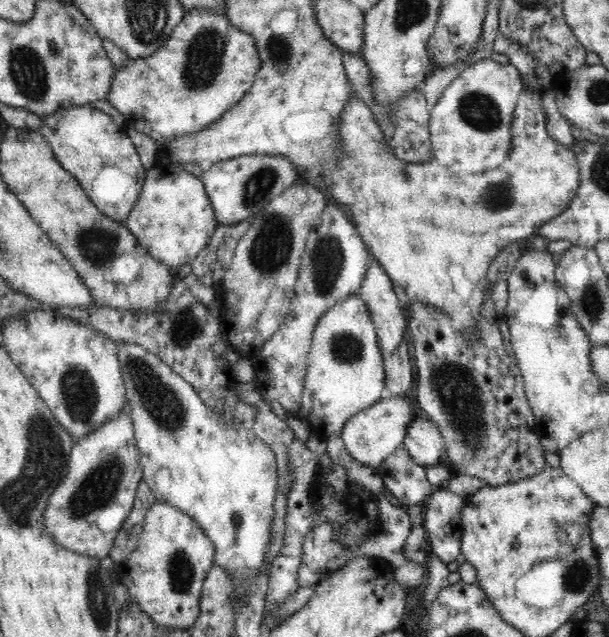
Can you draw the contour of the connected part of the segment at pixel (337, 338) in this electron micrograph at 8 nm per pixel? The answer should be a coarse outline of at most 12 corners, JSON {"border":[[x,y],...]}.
{"border":[[358,294],[328,308],[301,412],[321,439],[380,402],[385,359]]}

